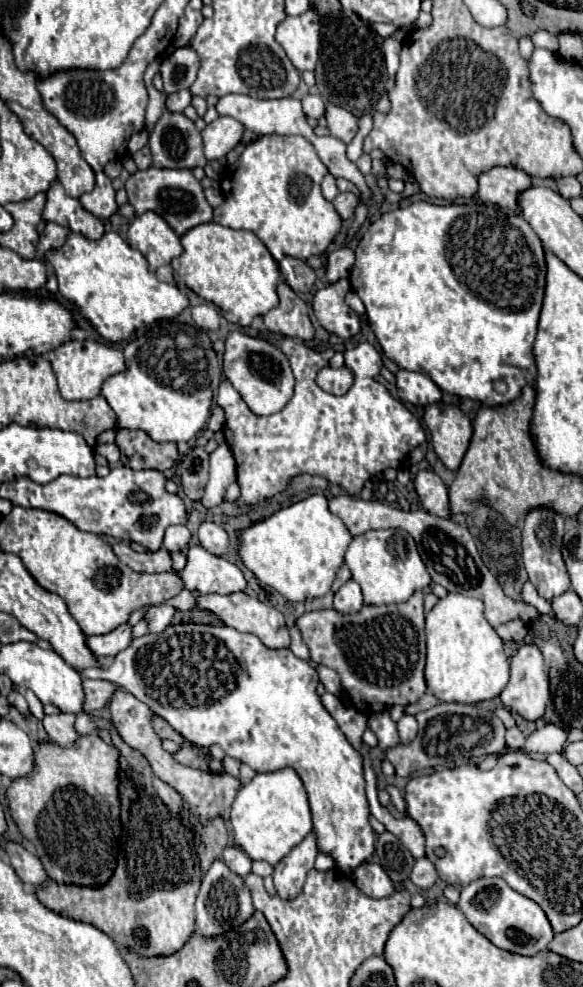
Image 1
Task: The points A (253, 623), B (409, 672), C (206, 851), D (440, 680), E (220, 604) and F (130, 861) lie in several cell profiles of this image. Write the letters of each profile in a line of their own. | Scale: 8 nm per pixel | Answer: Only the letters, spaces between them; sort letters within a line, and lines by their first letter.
A E
B
C F
D

